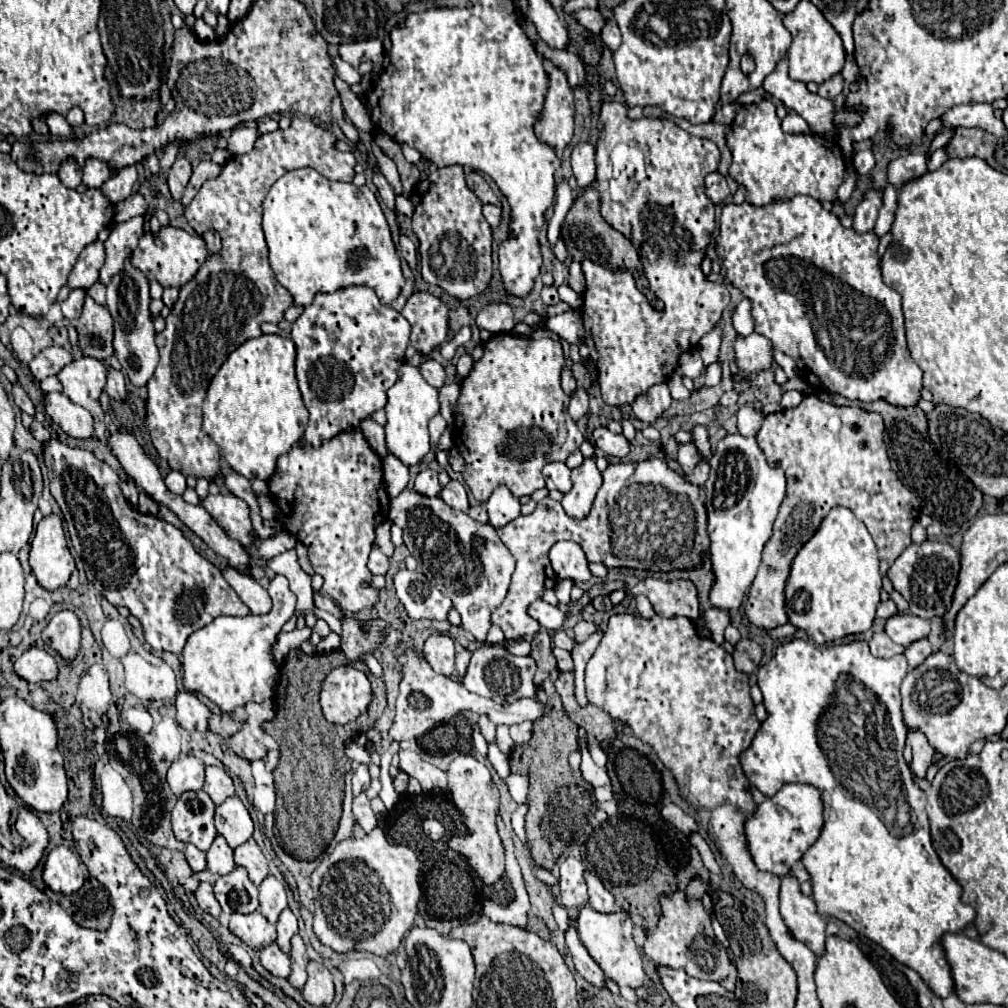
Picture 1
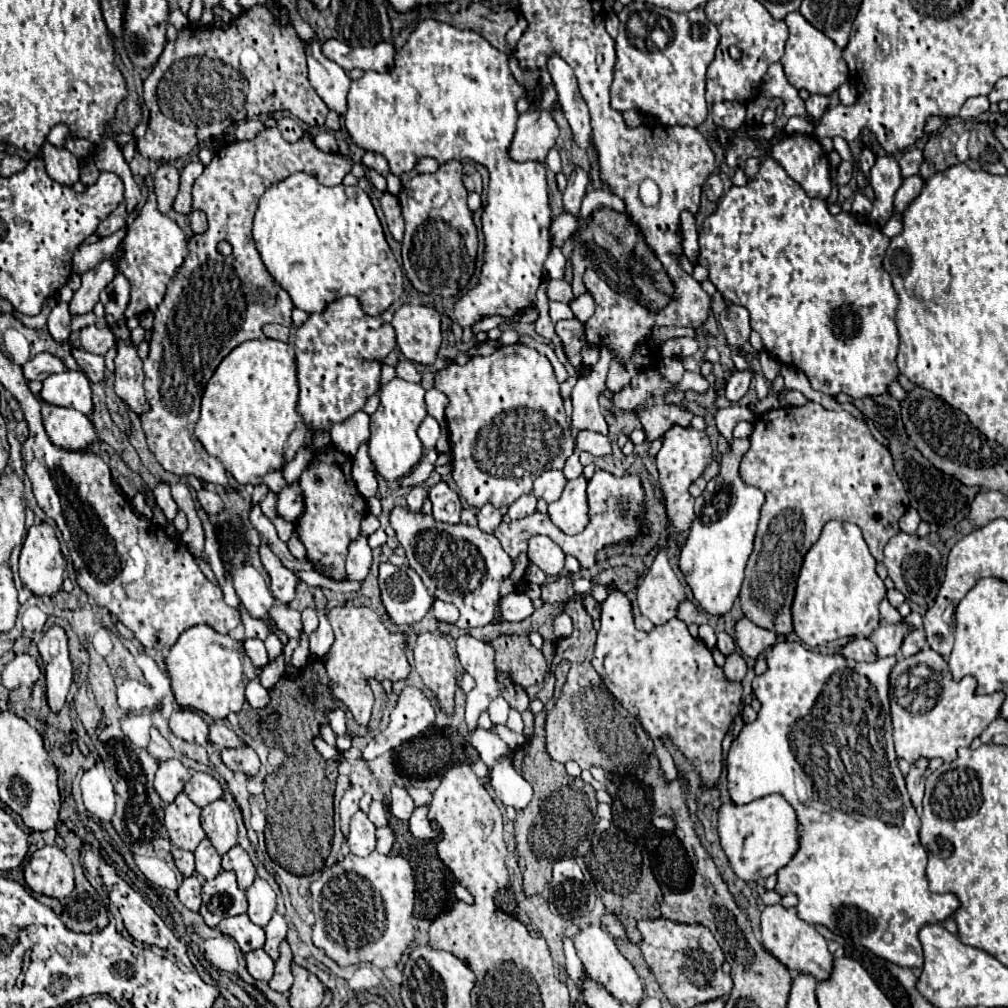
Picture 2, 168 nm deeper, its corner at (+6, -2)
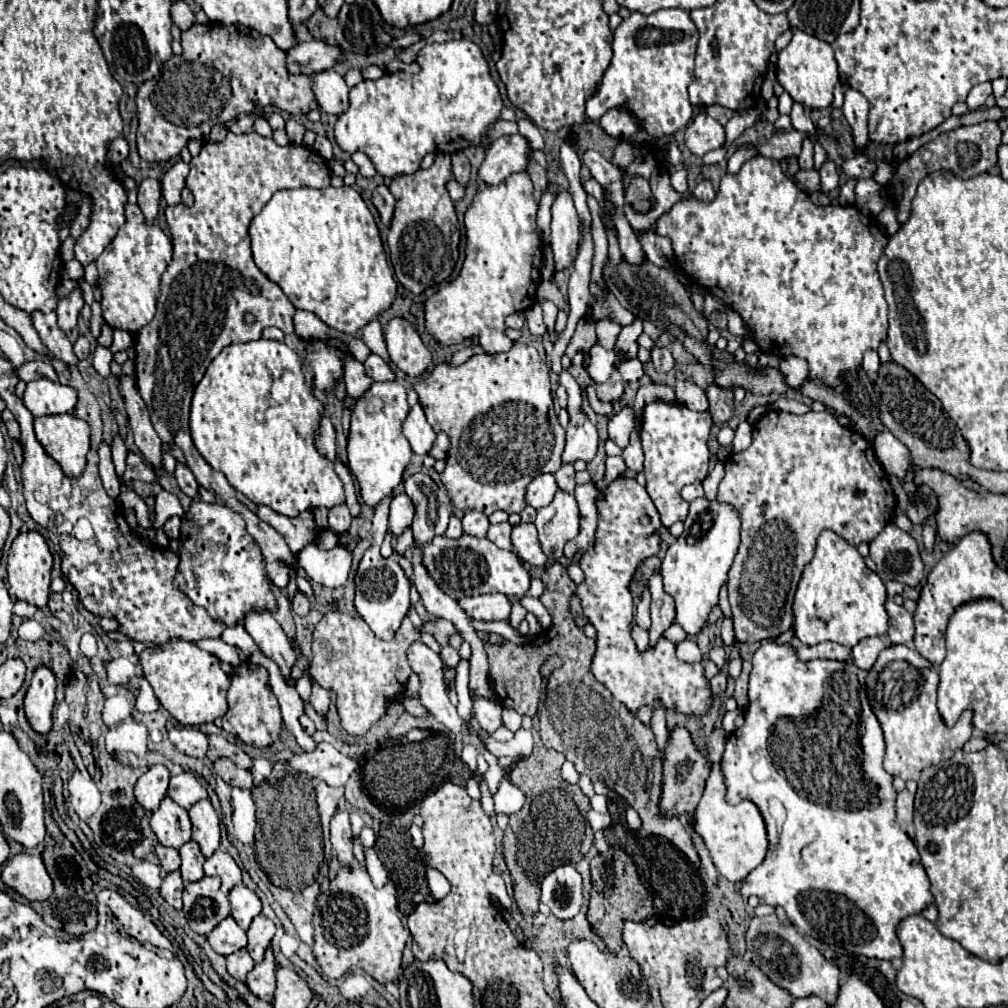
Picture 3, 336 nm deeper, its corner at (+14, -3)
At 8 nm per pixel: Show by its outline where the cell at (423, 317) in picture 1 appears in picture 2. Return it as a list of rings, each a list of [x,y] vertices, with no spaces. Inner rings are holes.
[[[401,305],[391,321],[399,351],[415,363],[433,365],[441,345],[439,313],[425,305]]]

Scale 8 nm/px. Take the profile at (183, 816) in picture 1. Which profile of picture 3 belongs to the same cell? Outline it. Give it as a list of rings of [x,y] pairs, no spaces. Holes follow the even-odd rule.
[[[169,796],[163,798],[157,812],[151,816],[151,828],[157,840],[169,848],[181,848],[191,840],[191,822],[185,808],[175,804]]]

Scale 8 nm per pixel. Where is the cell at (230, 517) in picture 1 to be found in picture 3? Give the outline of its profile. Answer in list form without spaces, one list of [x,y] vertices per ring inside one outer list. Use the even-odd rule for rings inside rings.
[[[177,464],[177,470],[175,470],[175,480],[177,480],[177,484],[179,484],[179,488],[189,496],[189,498],[197,498],[197,488],[199,488],[199,484],[197,484],[197,480],[195,480],[195,476],[191,474],[191,470],[187,468],[187,466],[183,466],[183,464]]]

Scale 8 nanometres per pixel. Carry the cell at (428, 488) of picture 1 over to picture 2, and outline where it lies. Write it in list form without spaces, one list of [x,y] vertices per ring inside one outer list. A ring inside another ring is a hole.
[[[411,487],[411,491],[409,491],[409,495],[407,495],[407,505],[409,505],[409,511],[413,511],[413,513],[417,513],[417,511],[421,511],[421,507],[423,507],[423,503],[425,503],[425,497],[427,497],[427,491],[423,489],[423,487]]]

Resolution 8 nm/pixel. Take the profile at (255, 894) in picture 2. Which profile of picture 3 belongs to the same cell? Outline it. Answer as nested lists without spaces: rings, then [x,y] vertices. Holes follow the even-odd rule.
[[[239,884],[229,892],[229,902],[231,902],[231,916],[243,930],[247,930],[253,918],[261,914],[259,896],[245,884]]]

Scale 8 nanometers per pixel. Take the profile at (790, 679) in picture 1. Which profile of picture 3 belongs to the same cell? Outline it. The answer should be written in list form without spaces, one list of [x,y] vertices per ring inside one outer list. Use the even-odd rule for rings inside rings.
[[[765,642],[765,646],[759,646],[759,650],[753,654],[753,670],[751,670],[751,676],[749,676],[749,708],[745,710],[745,724],[741,728],[737,728],[733,734],[729,734],[727,746],[725,746],[725,752],[723,752],[723,760],[721,760],[721,772],[723,772],[723,778],[725,778],[725,786],[727,786],[725,800],[729,804],[737,804],[741,800],[755,802],[757,808],[761,810],[765,822],[767,822],[767,836],[769,836],[767,858],[765,858],[765,862],[761,866],[757,866],[741,882],[739,892],[745,898],[755,894],[761,900],[761,904],[783,906],[785,912],[787,912],[787,918],[805,936],[811,936],[811,938],[815,938],[819,942],[825,942],[825,944],[833,944],[837,940],[837,936],[839,936],[843,946],[853,954],[863,954],[867,958],[879,958],[879,960],[893,960],[893,958],[903,958],[903,948],[901,948],[899,938],[897,938],[897,928],[899,928],[901,920],[905,920],[905,918],[909,918],[913,914],[921,914],[935,900],[933,900],[933,894],[929,892],[929,880],[927,880],[927,874],[925,874],[925,870],[923,870],[923,866],[919,862],[919,852],[917,852],[913,840],[895,822],[893,778],[883,768],[885,742],[883,742],[883,732],[881,732],[879,720],[873,714],[871,704],[869,704],[867,696],[865,696],[865,676],[867,676],[867,672],[859,670],[853,662],[839,662],[839,660],[803,662],[803,660],[797,658],[791,644]],[[825,694],[849,694],[849,720],[845,716],[839,718],[839,712],[833,712],[835,706],[823,702]],[[773,732],[783,732],[783,746],[775,748],[775,750],[773,750],[771,740],[777,738],[777,736],[773,736]]]

